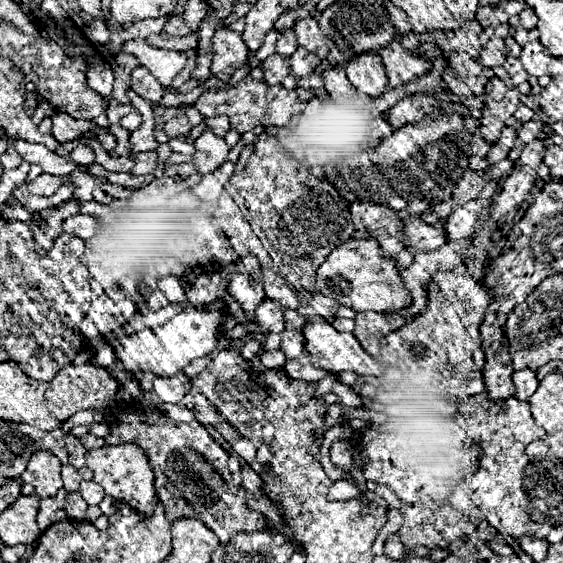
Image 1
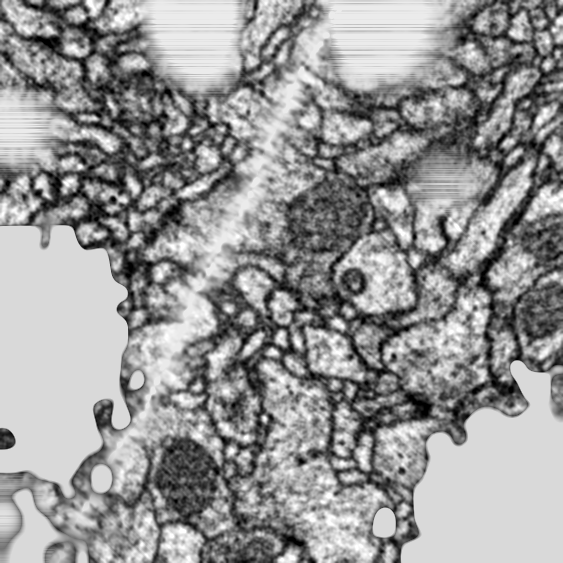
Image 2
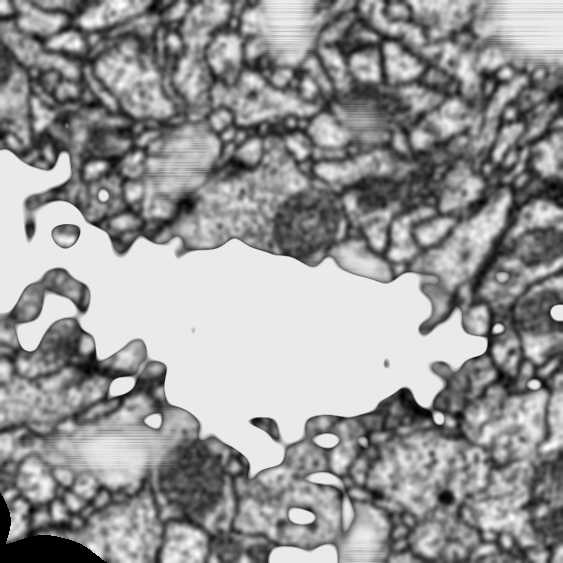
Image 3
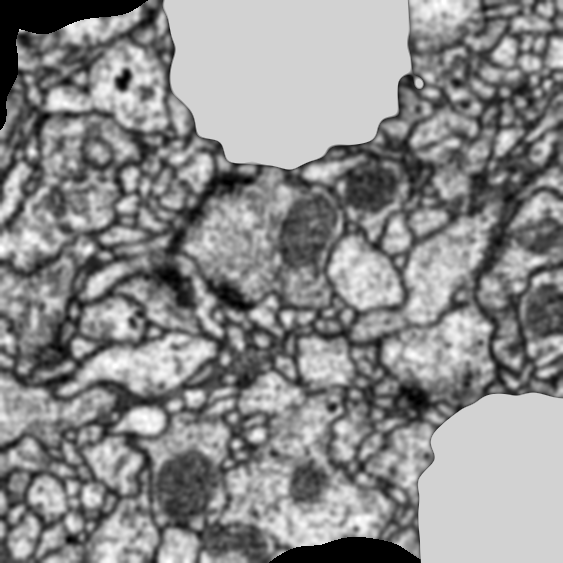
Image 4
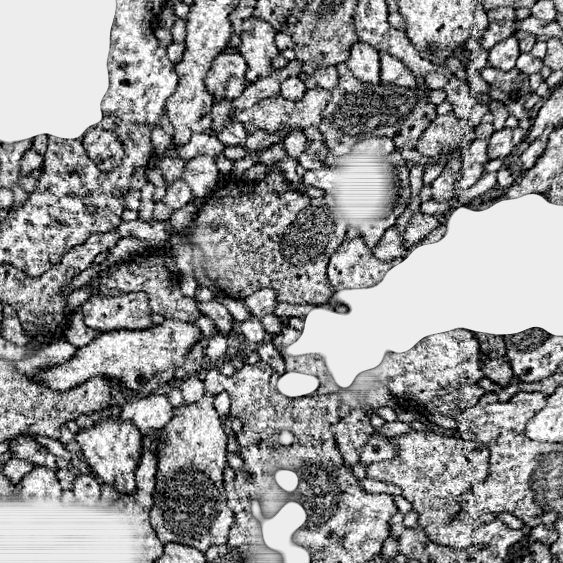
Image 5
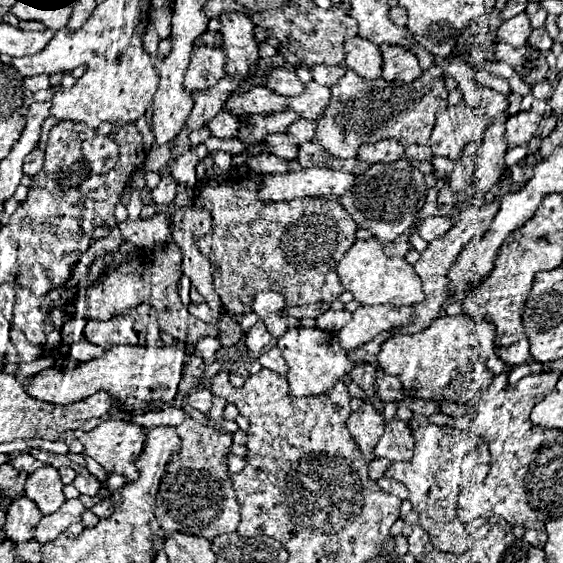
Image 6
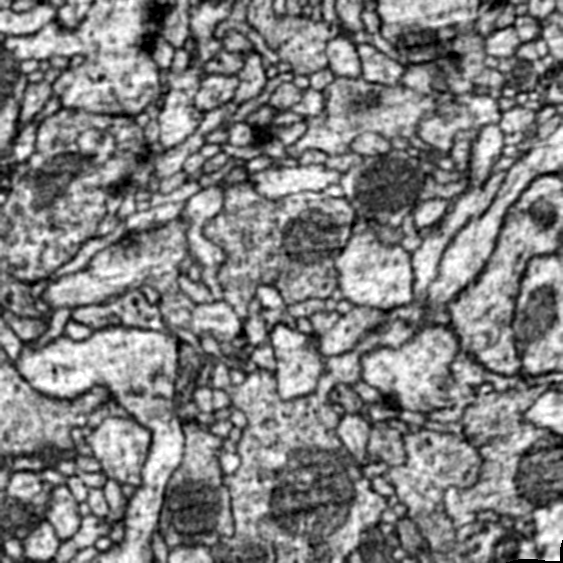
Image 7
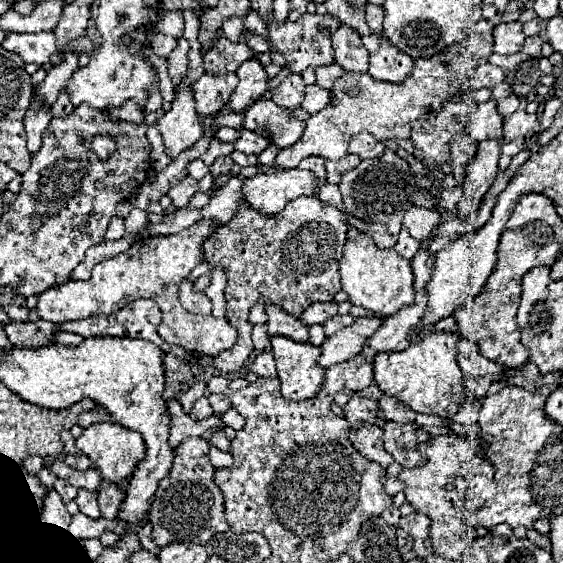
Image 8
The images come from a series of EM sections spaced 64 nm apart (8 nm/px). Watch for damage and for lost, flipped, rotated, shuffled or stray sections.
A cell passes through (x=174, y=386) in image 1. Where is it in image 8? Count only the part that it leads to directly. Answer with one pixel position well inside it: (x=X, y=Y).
(x=201, y=409)

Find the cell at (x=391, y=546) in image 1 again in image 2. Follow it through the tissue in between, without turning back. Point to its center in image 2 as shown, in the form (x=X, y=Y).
(x=402, y=530)

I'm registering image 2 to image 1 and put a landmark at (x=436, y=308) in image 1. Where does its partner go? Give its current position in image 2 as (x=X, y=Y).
(x=440, y=306)

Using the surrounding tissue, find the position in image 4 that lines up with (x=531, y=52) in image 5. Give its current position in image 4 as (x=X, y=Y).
(x=534, y=49)

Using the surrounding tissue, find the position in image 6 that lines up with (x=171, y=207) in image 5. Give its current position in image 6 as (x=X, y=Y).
(x=158, y=203)

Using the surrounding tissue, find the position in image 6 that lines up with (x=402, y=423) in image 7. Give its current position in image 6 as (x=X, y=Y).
(x=417, y=416)

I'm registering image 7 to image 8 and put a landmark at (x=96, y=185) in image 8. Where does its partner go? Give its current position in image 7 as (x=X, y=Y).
(x=86, y=183)

